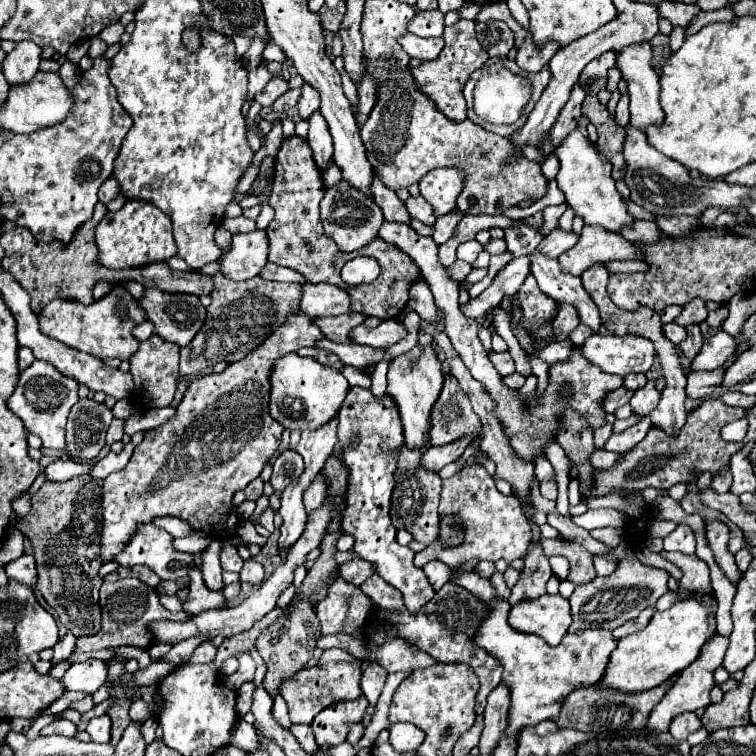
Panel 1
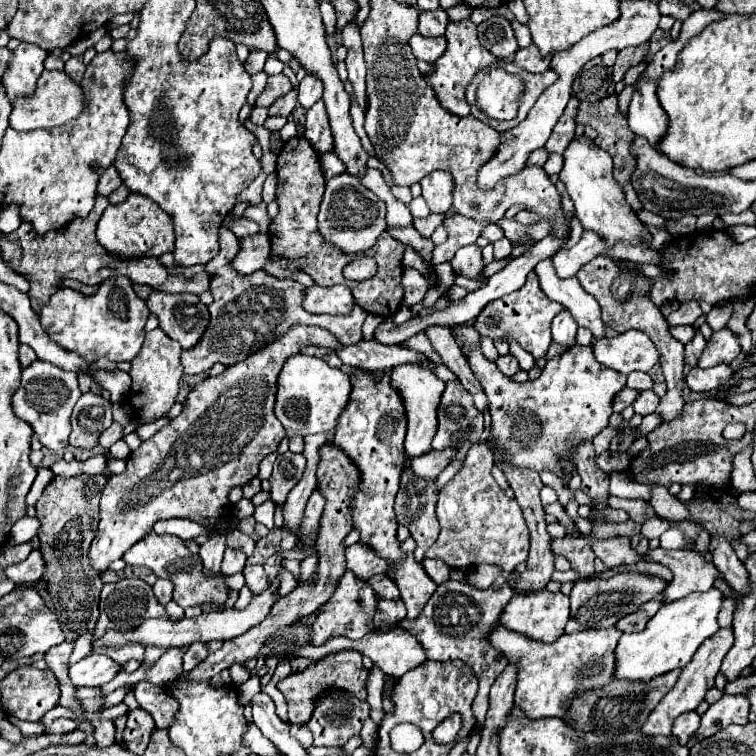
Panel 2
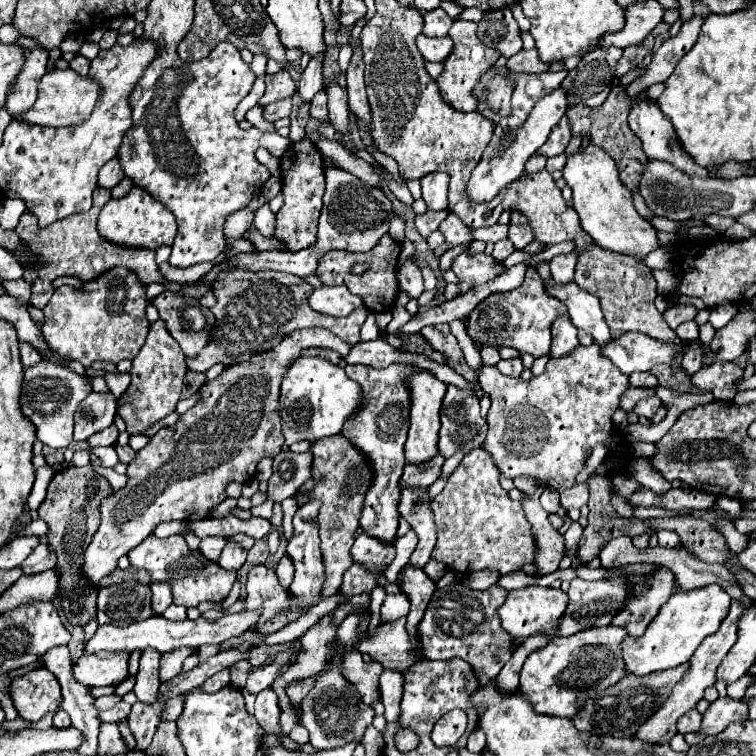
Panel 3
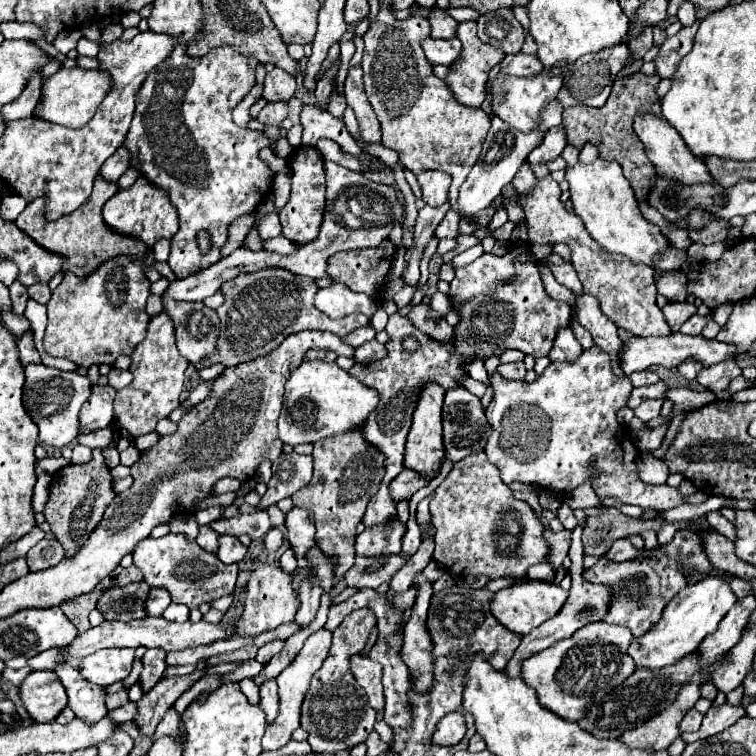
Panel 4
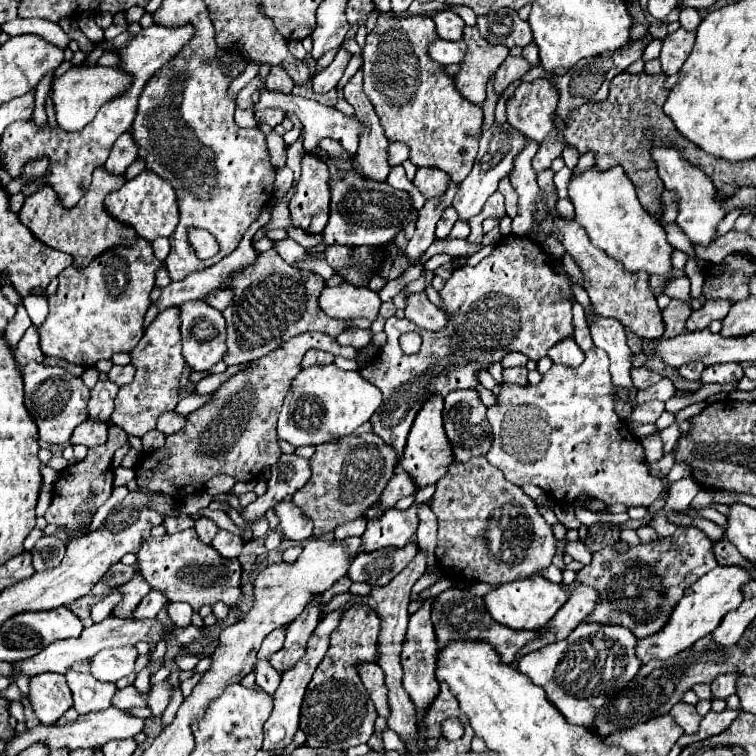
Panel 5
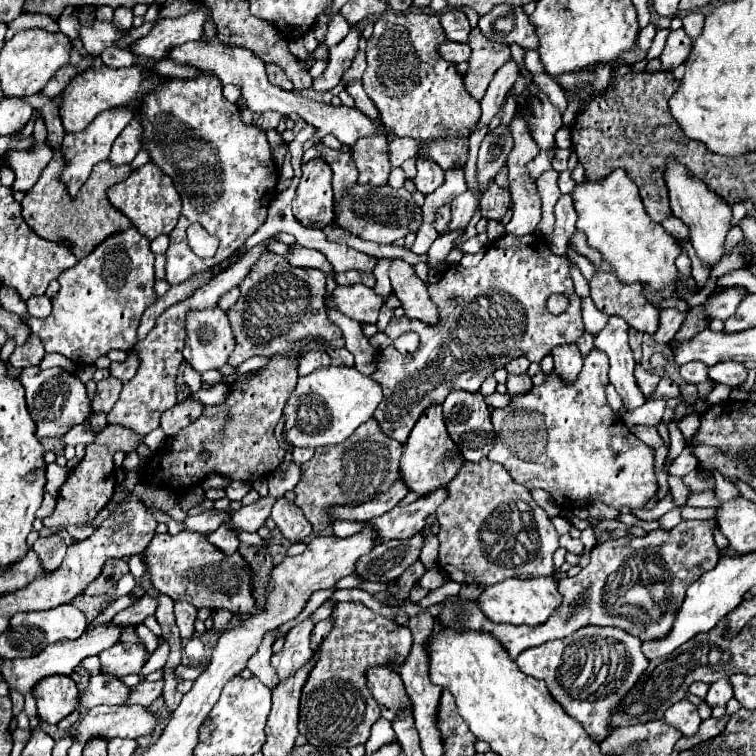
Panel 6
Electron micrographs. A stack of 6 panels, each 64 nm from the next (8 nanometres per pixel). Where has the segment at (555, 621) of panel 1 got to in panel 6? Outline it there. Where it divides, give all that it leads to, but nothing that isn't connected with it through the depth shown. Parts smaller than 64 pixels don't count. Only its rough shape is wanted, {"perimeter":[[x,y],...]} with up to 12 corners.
{"perimeter":[[552,576],[508,578],[478,598],[492,622],[544,624],[562,604]]}

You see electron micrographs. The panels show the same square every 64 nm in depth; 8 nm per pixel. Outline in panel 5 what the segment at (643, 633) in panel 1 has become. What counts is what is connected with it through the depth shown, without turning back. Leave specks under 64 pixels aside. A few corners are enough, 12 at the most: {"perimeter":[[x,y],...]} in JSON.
{"perimeter":[[716,566],[672,608],[636,656],[668,660],[740,606],[750,570]]}

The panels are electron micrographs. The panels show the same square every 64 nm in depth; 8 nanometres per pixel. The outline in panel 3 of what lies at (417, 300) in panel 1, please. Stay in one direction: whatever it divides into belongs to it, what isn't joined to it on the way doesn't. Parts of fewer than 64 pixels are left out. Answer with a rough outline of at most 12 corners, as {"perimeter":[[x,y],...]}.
{"perimeter":[[414,262],[398,270],[400,288],[418,298],[424,292],[422,274]]}

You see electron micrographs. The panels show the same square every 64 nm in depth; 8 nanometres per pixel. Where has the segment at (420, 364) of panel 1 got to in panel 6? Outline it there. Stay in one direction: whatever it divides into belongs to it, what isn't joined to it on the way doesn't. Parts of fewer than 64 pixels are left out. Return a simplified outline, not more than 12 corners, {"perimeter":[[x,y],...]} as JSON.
{"perimeter":[[428,406],[400,458],[400,476],[422,496],[454,478],[464,458]]}

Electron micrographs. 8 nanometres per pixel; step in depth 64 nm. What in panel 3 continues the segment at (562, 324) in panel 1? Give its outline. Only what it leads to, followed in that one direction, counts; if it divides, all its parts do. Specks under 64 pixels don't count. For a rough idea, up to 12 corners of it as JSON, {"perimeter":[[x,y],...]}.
{"perimeter":[[568,314],[552,322],[552,358],[570,354],[580,342]]}

